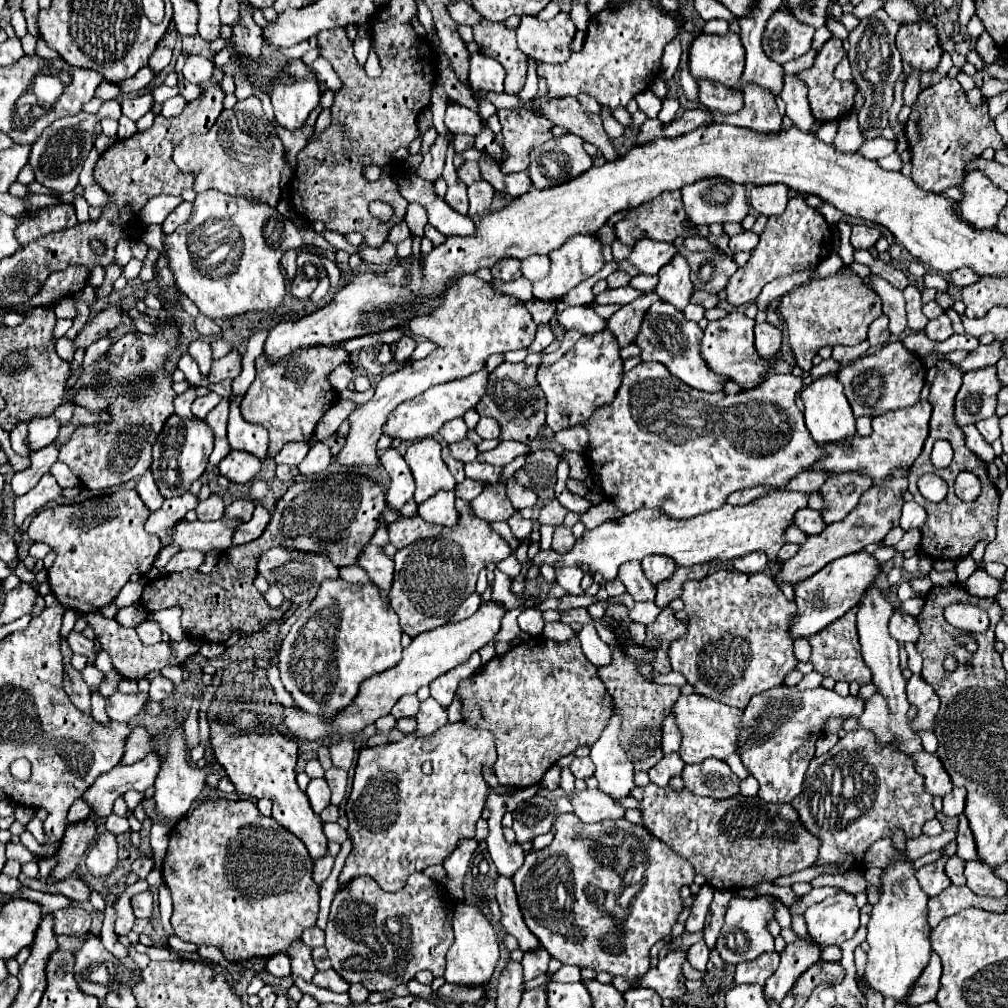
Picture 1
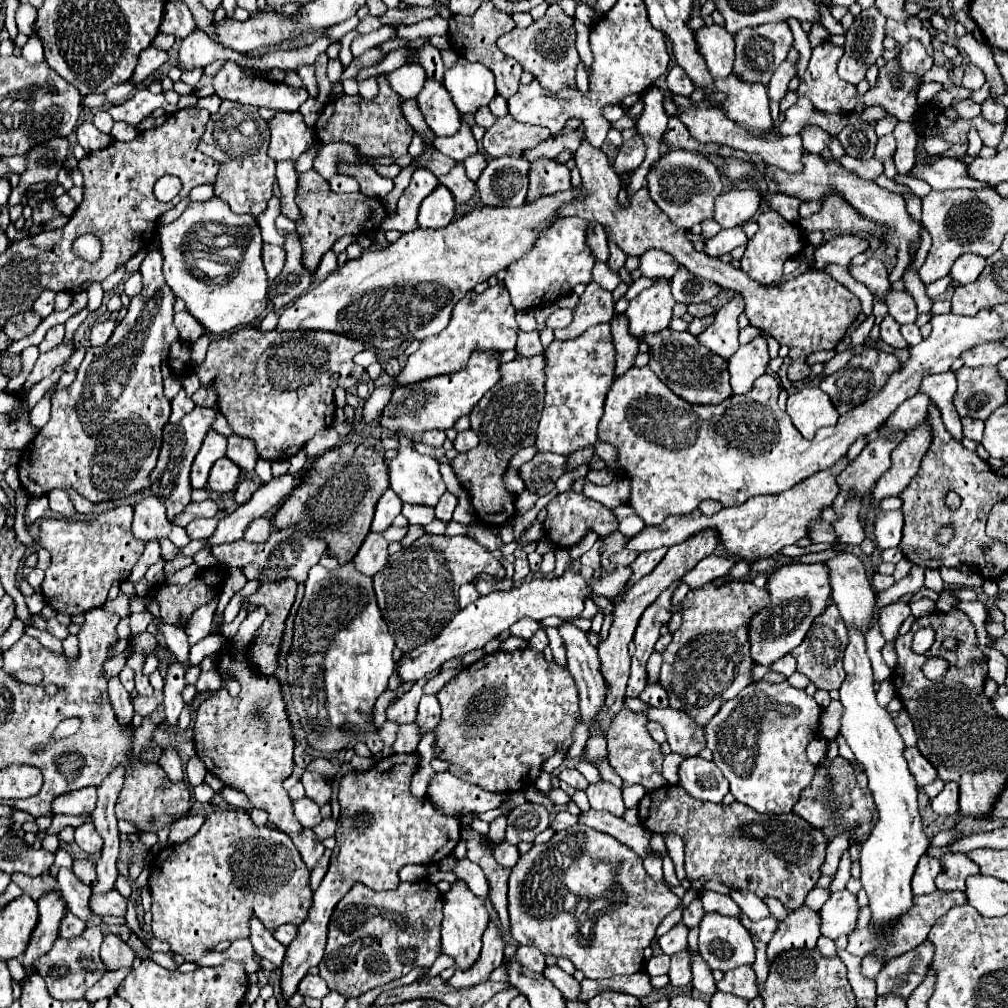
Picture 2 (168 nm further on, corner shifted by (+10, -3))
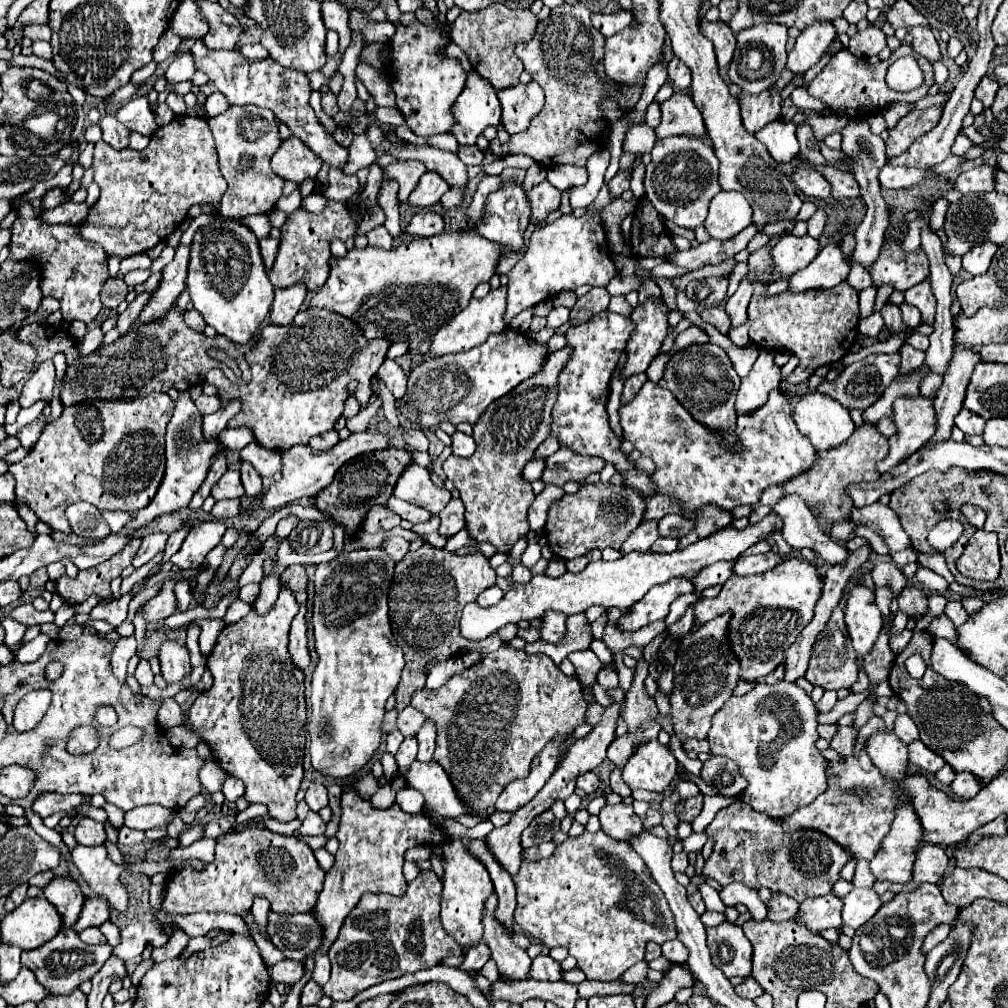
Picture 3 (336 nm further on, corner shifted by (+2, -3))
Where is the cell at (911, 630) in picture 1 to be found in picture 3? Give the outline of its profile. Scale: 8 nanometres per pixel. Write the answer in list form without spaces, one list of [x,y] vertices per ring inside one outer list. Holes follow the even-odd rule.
[[[908,585],[898,595],[898,607],[908,617],[912,617],[912,615],[926,615],[926,611],[928,611],[928,595],[920,587]]]

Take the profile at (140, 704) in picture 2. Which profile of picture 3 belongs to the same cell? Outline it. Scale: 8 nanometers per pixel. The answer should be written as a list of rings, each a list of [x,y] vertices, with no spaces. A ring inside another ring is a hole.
[[[166,699],[158,711],[158,723],[162,729],[170,729],[184,723],[184,713],[174,699]]]

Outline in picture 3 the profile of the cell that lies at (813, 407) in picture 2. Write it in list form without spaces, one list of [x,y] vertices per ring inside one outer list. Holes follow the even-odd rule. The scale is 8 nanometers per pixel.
[[[816,391],[804,395],[798,401],[794,409],[794,421],[798,429],[810,439],[814,449],[820,451],[842,445],[854,431],[848,409],[844,409],[836,399]]]

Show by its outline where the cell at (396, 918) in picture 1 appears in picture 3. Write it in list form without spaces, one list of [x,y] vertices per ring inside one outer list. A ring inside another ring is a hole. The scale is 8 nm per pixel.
[[[428,869],[408,883],[402,897],[366,893],[346,917],[332,949],[328,949],[332,975],[322,987],[324,995],[332,1001],[348,1001],[372,985],[430,969],[448,955],[462,955],[460,943],[440,923],[440,891],[438,875]]]

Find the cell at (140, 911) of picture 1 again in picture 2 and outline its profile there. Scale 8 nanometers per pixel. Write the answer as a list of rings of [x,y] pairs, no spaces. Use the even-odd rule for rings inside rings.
[[[110,891],[100,897],[90,897],[90,909],[96,915],[114,915],[114,917],[124,917],[128,907],[128,899],[120,895],[118,891]]]

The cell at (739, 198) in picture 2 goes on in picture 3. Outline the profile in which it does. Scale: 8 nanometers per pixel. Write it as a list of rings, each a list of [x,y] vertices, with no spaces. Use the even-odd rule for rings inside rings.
[[[720,191],[710,201],[710,209],[708,209],[704,227],[710,237],[724,241],[740,233],[750,223],[752,223],[752,209],[746,197],[742,193]]]

